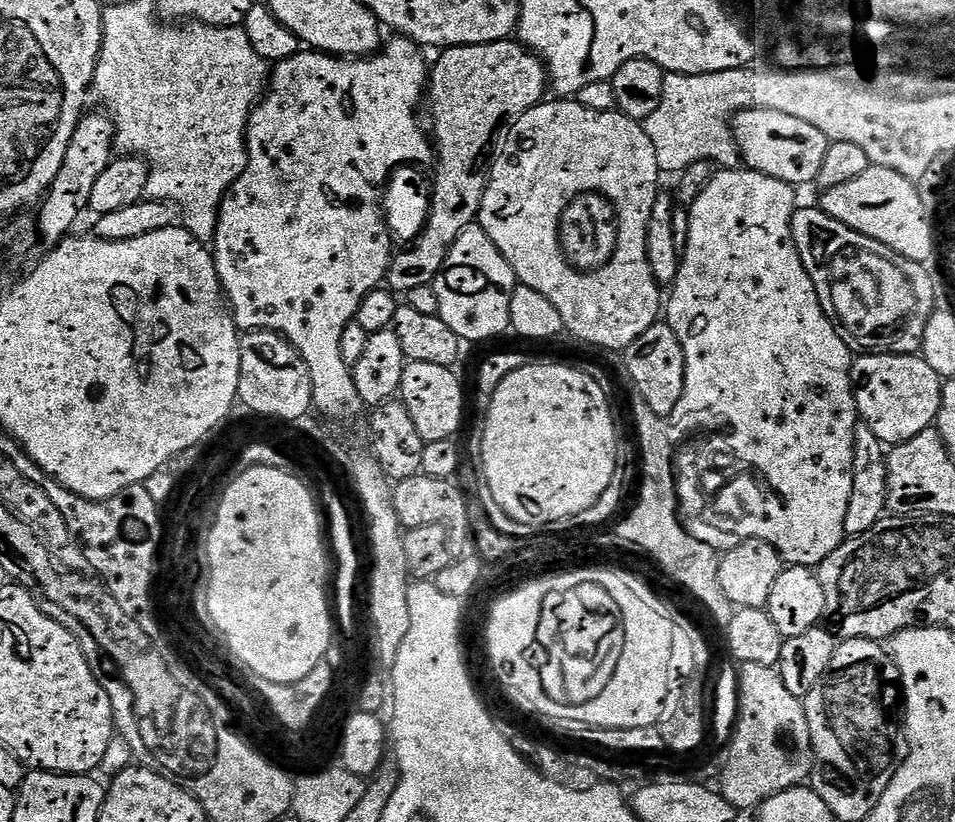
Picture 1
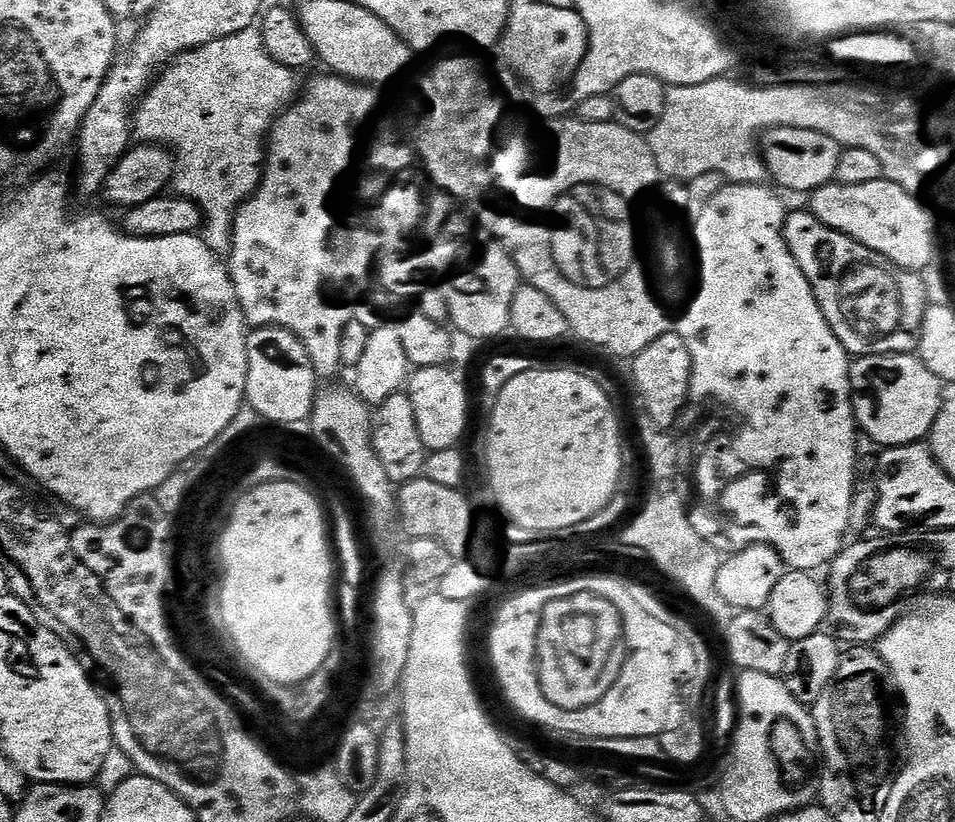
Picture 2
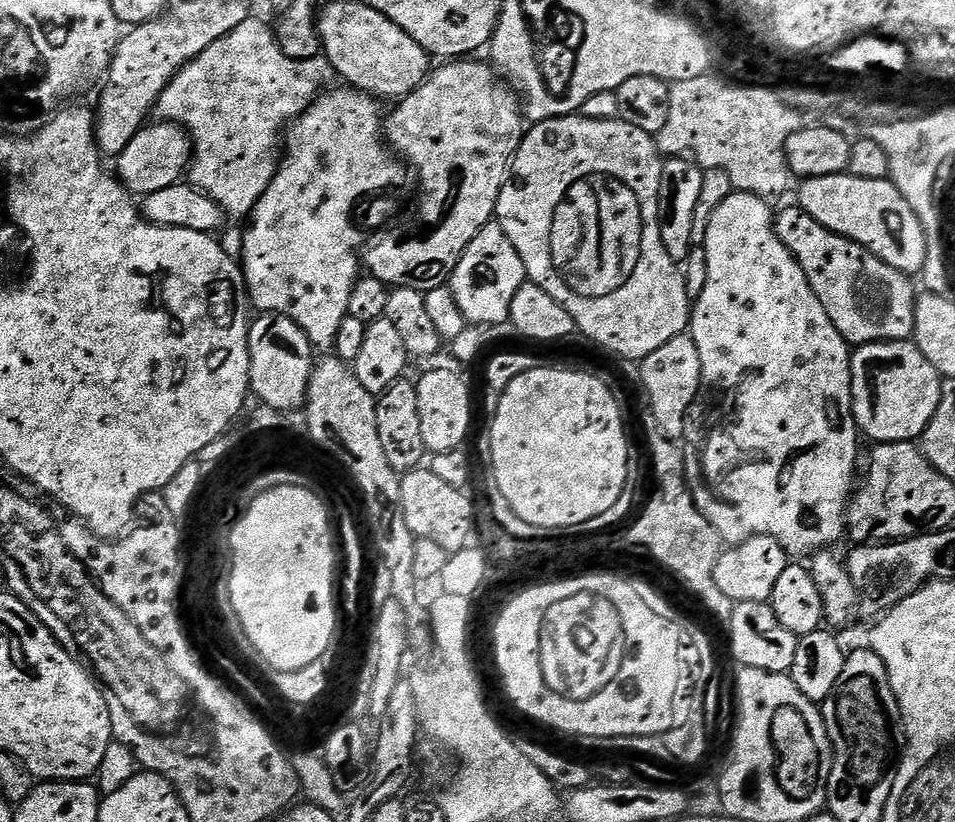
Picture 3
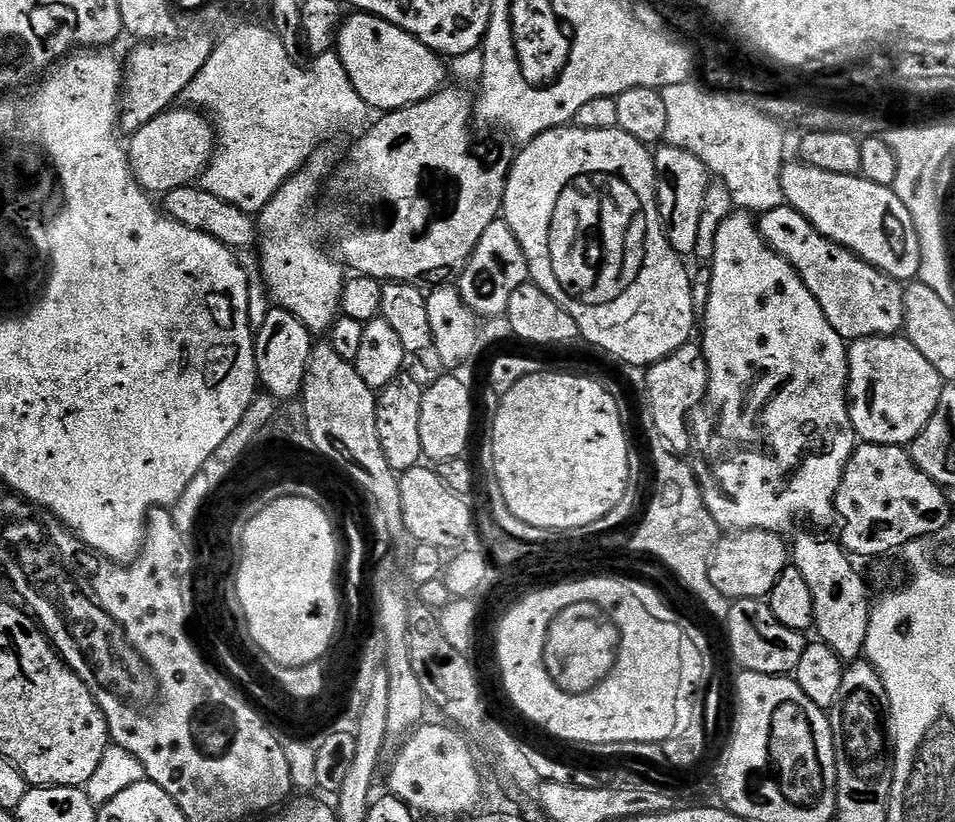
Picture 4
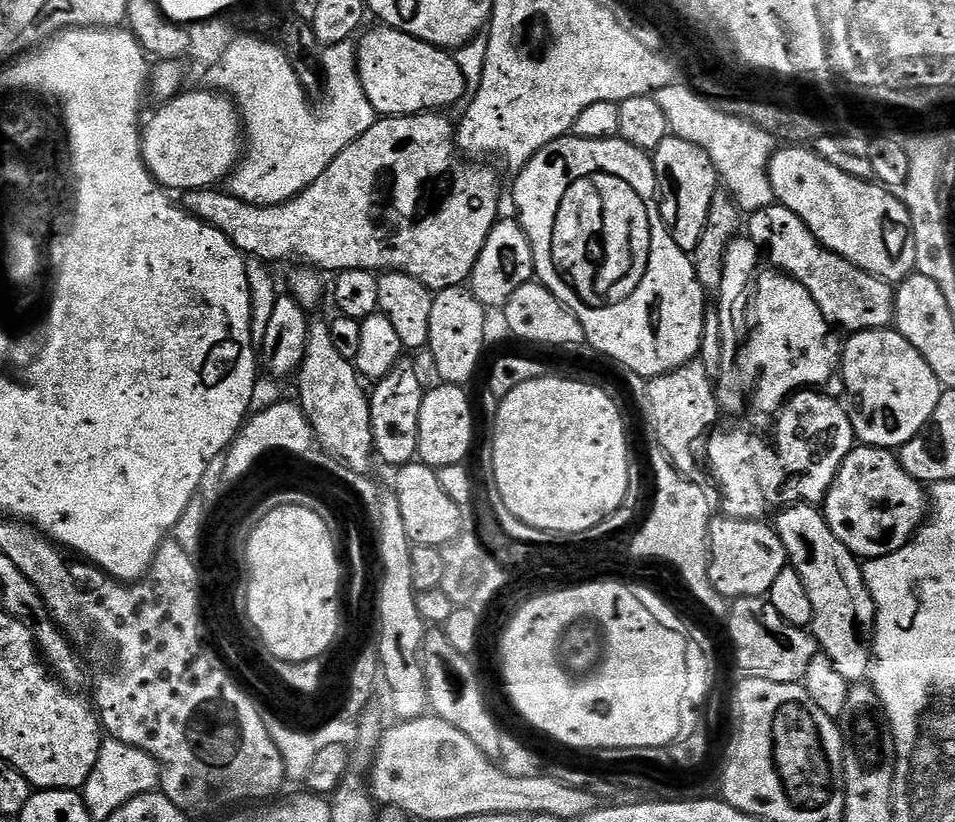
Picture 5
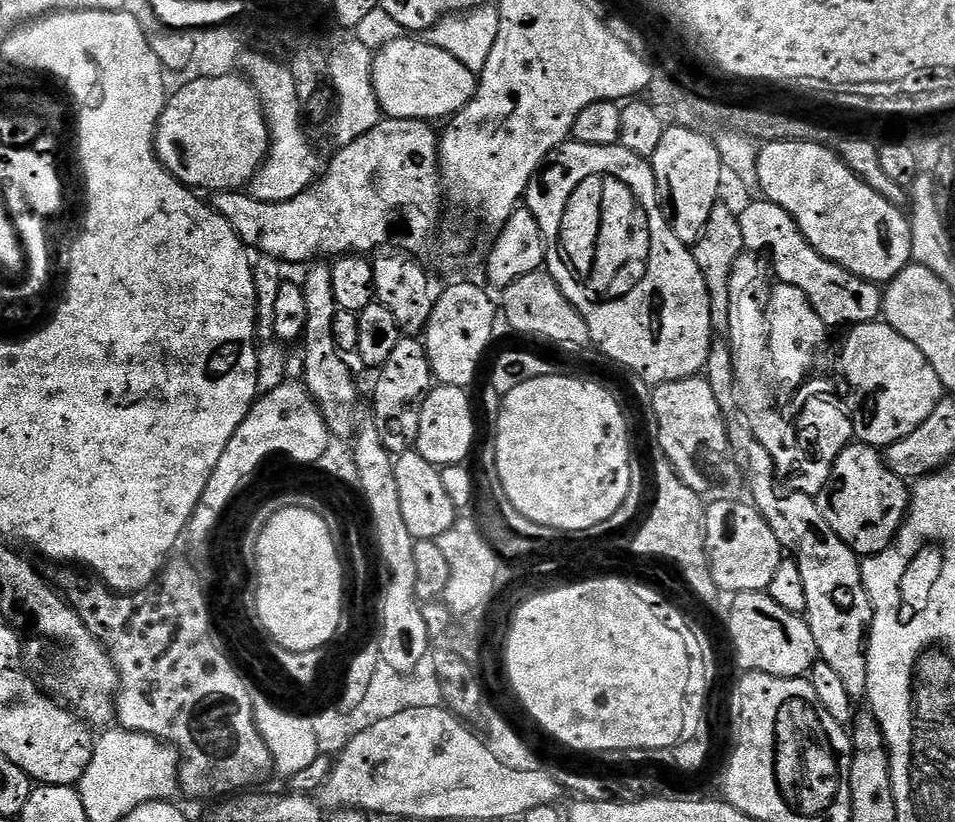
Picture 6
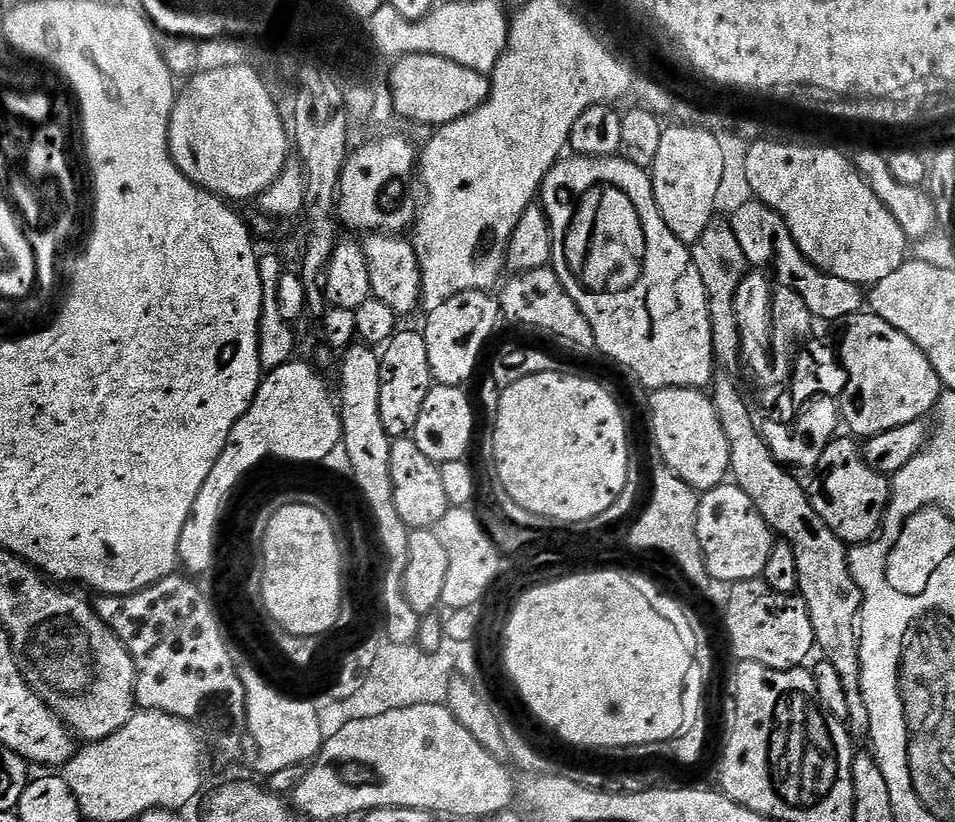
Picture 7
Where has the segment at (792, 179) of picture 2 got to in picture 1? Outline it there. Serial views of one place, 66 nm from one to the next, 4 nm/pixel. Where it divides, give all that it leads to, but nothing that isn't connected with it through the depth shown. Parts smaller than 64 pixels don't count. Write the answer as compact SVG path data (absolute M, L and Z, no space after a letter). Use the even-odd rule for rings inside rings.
M752 108L738 113L732 121L732 133L736 139L736 151L751 171L778 178L793 186L815 185L819 181L830 142L826 134L810 126L810 122L802 122L802 118L790 118L790 114L776 110Z

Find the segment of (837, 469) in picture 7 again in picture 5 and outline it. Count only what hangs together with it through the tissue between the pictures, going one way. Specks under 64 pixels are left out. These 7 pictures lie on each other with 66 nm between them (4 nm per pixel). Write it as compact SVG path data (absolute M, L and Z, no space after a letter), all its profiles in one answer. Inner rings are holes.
M860 444L853 446L840 464L834 482L829 486L822 501L822 513L830 530L857 558L887 556L890 548L884 543L895 532L910 534L925 519L926 488L921 481L914 479L910 474L906 474L906 470L900 464L900 457L895 451L887 448L875 448L869 444Z

